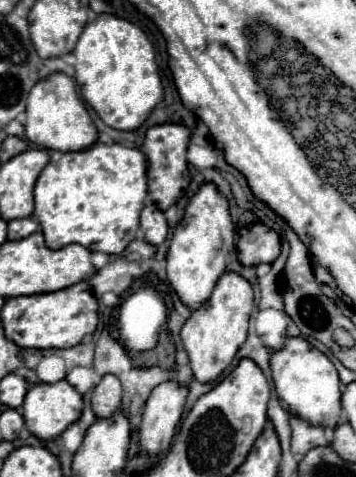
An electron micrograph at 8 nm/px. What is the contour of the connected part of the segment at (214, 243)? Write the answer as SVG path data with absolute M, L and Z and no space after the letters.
M205 182L185 206L183 220L173 232L167 252L167 280L179 294L181 302L189 308L201 304L211 296L219 276L225 272L225 258L233 250L235 226L229 212L229 202L223 198L215 184Z

